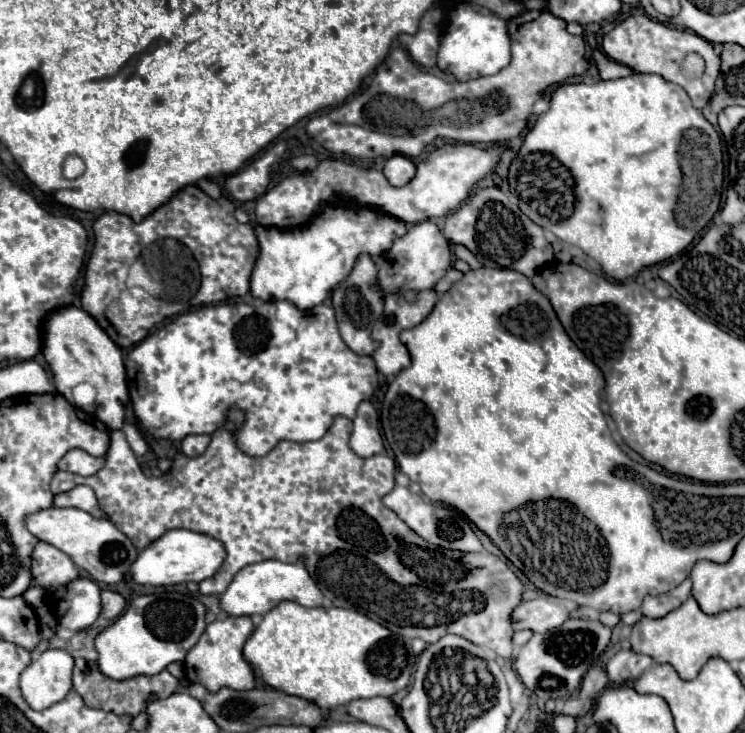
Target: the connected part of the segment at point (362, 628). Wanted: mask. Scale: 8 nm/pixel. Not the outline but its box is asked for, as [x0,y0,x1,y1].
[243,600,415,710]

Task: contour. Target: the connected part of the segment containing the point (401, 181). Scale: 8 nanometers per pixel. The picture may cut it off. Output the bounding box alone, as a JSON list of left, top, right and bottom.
[383,154,415,186]

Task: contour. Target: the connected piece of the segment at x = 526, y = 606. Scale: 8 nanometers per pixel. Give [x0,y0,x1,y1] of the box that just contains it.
[513,594,569,632]

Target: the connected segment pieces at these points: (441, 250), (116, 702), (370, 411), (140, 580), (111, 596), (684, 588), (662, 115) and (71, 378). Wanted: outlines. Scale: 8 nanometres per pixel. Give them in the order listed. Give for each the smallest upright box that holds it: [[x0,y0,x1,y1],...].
[[375,220,451,300],[73,658,179,716],[349,400,385,458],[131,530,225,586],[101,590,125,620],[641,578,691,618],[509,74,723,280],[43,306,129,430]]

